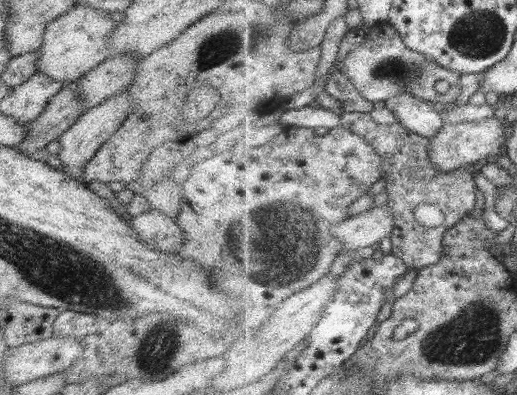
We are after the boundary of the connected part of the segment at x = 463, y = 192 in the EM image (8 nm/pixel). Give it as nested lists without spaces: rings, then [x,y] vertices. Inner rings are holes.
[[[344,112],[341,115],[343,126],[352,129],[354,133],[368,139],[384,159],[384,177],[389,192],[390,207],[396,213],[395,233],[391,237],[393,254],[401,257],[411,268],[430,267],[440,263],[444,257],[445,234],[458,226],[466,215],[471,215],[476,207],[478,185],[474,173],[464,169],[458,171],[442,171],[432,163],[430,146],[432,138],[410,132],[407,127],[398,124],[380,124],[370,113]],[[422,203],[432,203],[444,213],[444,223],[439,227],[424,227],[416,219],[416,207]]]

